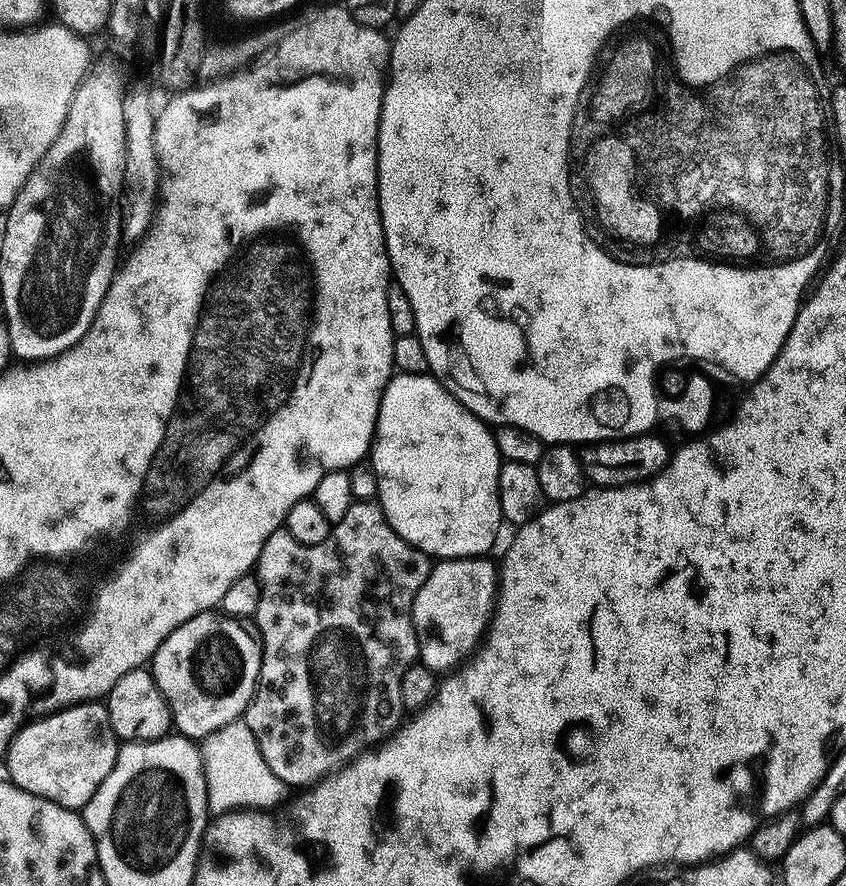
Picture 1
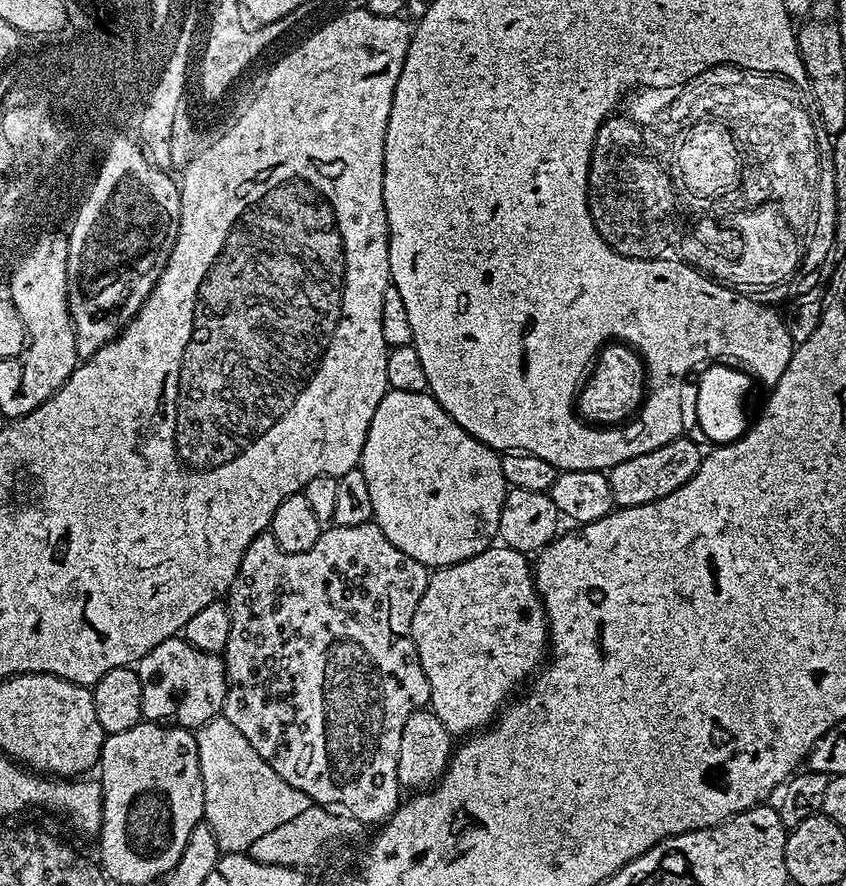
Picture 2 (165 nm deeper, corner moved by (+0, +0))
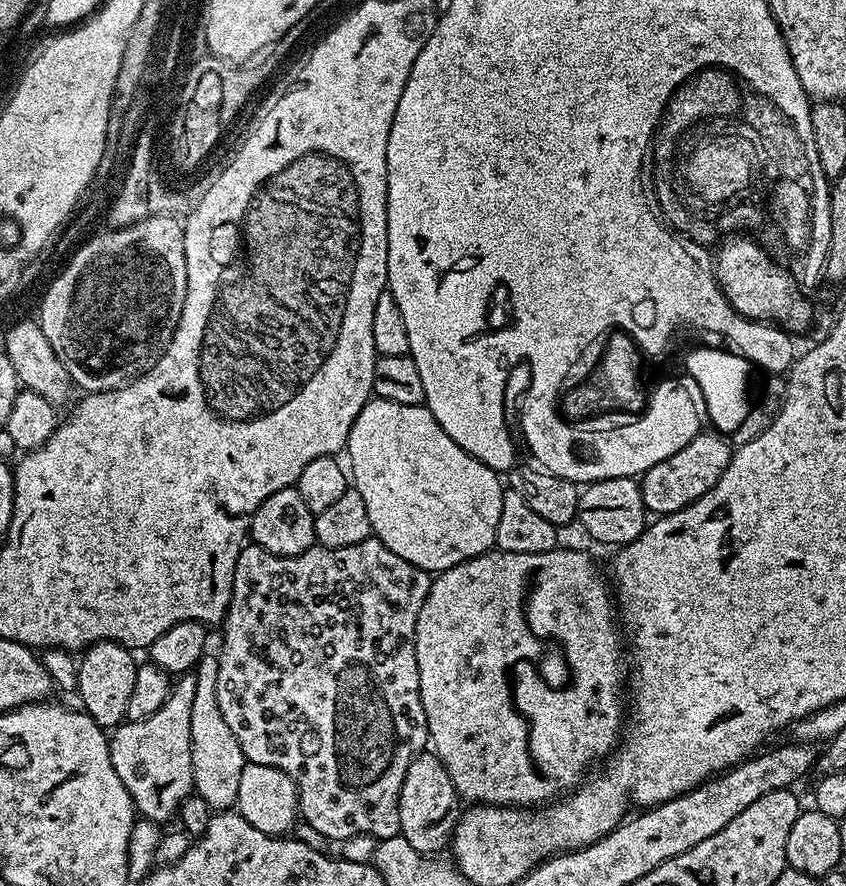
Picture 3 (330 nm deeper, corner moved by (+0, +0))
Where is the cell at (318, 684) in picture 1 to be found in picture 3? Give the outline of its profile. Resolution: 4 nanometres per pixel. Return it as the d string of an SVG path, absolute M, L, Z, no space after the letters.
M375 538L341 548L313 546L297 556L275 556L257 544L248 542L238 554L234 586L222 621L224 641L220 644L220 657L214 664L218 674L218 710L222 710L226 726L234 730L234 738L238 738L242 746L245 761L277 767L293 779L299 788L299 815L303 823L318 830L328 842L348 840L351 836L376 836L375 839L381 841L400 835L398 798L402 778L406 774L406 766L410 766L418 753L425 751L430 740L420 697L416 623L432 581L433 577L429 573L406 562L406 558L398 558L394 550Z

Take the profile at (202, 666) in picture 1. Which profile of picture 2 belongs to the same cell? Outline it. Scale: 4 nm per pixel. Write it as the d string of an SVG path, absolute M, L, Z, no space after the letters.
M183 638L164 640L138 661L138 671L145 721L198 730L223 713L228 693L228 670L217 653L198 650Z

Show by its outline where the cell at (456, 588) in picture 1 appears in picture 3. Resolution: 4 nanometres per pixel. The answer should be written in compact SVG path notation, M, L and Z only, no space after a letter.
M564 546L542 554L489 550L446 569L433 579L416 623L420 697L428 723L431 751L435 752L442 766L446 766L446 774L450 774L450 782L454 782L456 795L461 801L469 800L467 803L472 806L544 806L571 793L585 779L587 768L595 760L603 761L612 755L626 724L626 700L620 697L626 692L626 644L620 641L619 627L613 589L604 585L595 562L584 552L567 552Z

